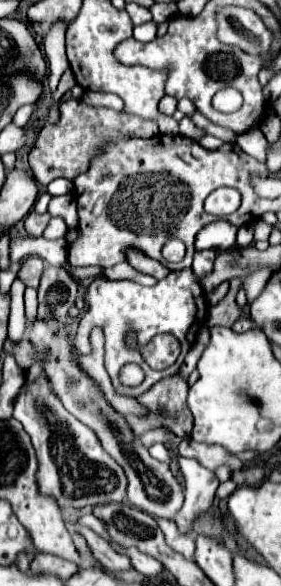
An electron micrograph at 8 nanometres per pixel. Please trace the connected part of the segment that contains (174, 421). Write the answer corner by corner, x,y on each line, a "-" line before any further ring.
180,375
156,383
156,387
138,397
138,401
148,407
148,415
126,417
132,433
140,437
152,427
168,427
174,435
188,439
192,431
192,413
186,405
186,395
188,383

